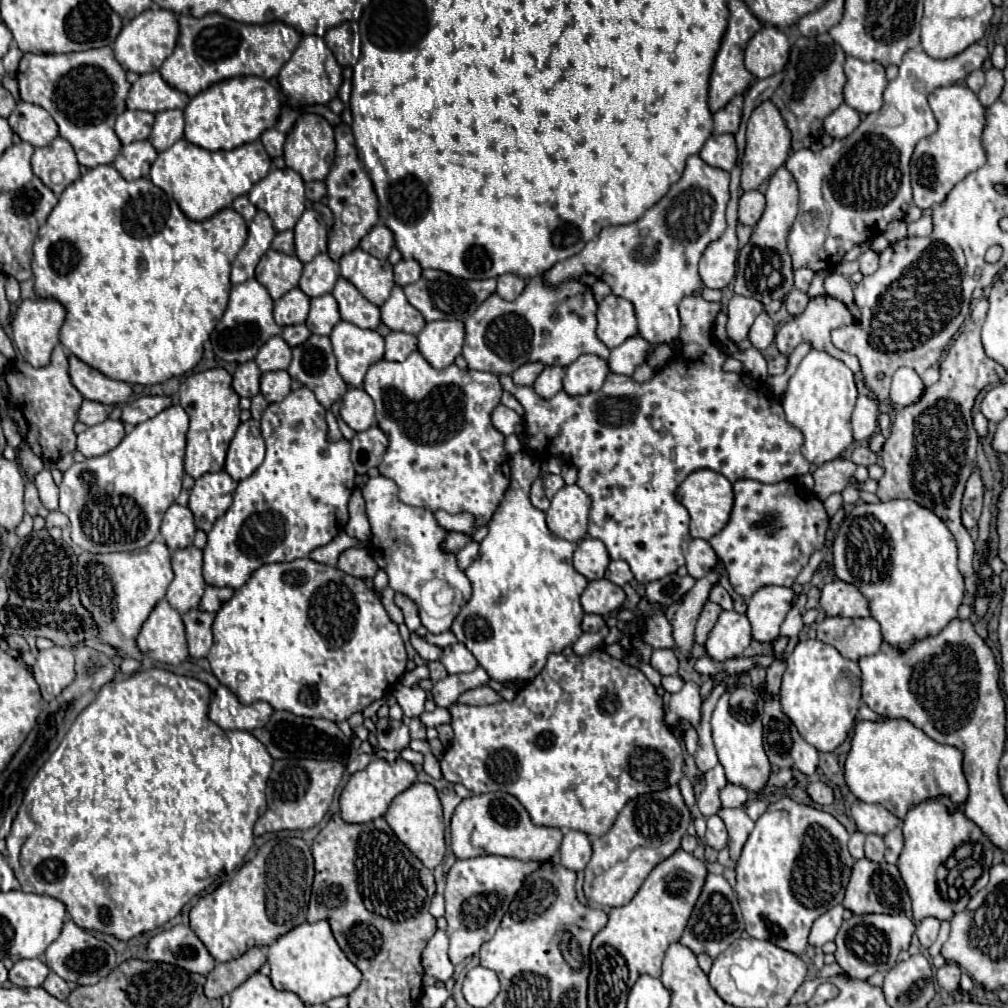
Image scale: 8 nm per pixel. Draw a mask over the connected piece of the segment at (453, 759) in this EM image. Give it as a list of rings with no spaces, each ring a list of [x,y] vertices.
[[[603,649],[593,651],[587,657],[579,657],[579,655],[549,655],[547,665],[543,667],[543,671],[529,681],[513,701],[499,701],[493,705],[465,705],[465,703],[453,703],[451,707],[447,707],[447,711],[451,713],[451,727],[455,731],[453,743],[449,747],[449,753],[445,753],[441,757],[441,773],[443,779],[449,783],[461,783],[467,789],[471,789],[473,793],[491,793],[491,791],[505,791],[515,795],[521,805],[529,811],[529,817],[533,819],[533,823],[537,825],[545,825],[545,827],[559,827],[559,829],[577,829],[583,831],[587,835],[605,835],[609,831],[609,827],[613,825],[615,817],[619,815],[619,811],[623,809],[623,805],[641,795],[641,793],[651,793],[651,791],[661,791],[669,785],[677,785],[679,779],[683,777],[683,753],[681,753],[681,745],[679,741],[673,737],[673,733],[663,725],[663,701],[661,697],[655,693],[655,687],[647,681],[647,677],[633,667],[627,667],[625,663],[621,663],[619,659],[613,659],[611,655],[607,655]]]

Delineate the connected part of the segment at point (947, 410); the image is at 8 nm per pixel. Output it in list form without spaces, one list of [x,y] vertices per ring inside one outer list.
[[[985,298],[973,305],[965,329],[955,339],[955,343],[947,351],[945,361],[941,363],[941,379],[935,385],[927,387],[913,405],[907,405],[897,413],[891,437],[885,441],[881,451],[885,475],[879,479],[879,487],[875,493],[881,501],[889,501],[895,497],[915,499],[923,507],[937,513],[957,541],[959,571],[965,577],[973,575],[971,561],[975,555],[975,547],[967,529],[961,525],[959,509],[963,487],[975,469],[979,443],[979,435],[973,429],[971,407],[977,393],[985,385],[999,383],[1007,377],[1007,371],[999,363],[989,359],[981,345],[981,327],[988,308],[989,303]]]

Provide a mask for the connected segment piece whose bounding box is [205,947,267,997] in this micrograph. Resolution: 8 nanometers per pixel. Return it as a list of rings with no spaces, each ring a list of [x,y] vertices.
[[[251,947],[245,955],[233,959],[233,961],[217,963],[215,969],[207,975],[205,995],[207,997],[223,997],[225,993],[231,993],[243,981],[247,981],[253,973],[257,973],[265,961],[267,961],[267,957],[263,953],[263,949]]]

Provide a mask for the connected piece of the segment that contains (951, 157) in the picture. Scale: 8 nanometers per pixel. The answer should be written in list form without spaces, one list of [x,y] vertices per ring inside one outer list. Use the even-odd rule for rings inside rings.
[[[965,85],[939,87],[929,95],[931,111],[939,123],[939,129],[921,139],[911,157],[911,187],[913,203],[921,209],[931,209],[941,203],[947,193],[965,179],[971,171],[985,165],[985,151],[981,147],[981,131],[985,125],[985,107],[979,97]]]

